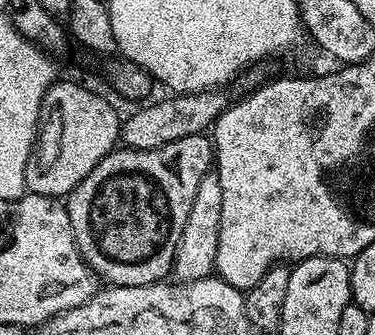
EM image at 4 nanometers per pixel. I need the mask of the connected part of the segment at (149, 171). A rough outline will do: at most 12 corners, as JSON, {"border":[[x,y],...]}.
{"border":[[213,142],[109,151],[65,196],[103,284],[171,274]]}

